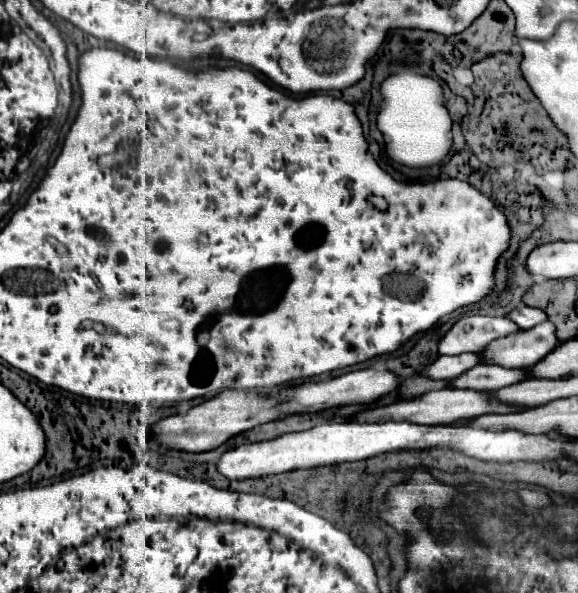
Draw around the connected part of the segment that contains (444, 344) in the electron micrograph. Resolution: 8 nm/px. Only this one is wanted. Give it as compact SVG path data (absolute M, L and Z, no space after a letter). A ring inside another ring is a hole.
M463 316L439 342L439 354L481 352L493 340L513 334L519 328L507 318L493 316Z

